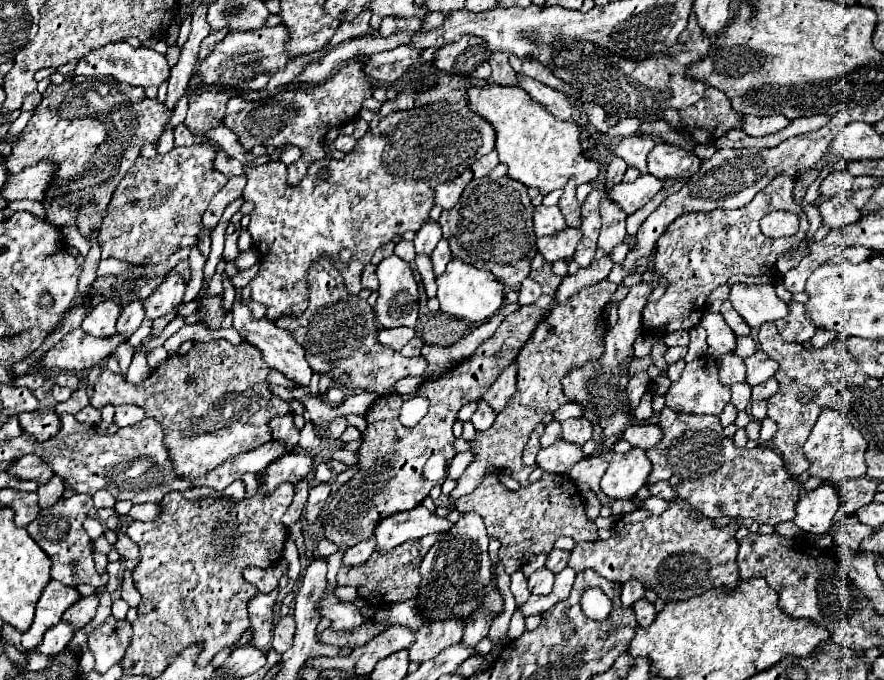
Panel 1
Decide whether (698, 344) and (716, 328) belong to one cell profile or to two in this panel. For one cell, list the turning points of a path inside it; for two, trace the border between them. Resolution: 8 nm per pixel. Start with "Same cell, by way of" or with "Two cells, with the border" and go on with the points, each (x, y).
Two cells, with the border (700, 323), (703, 325), (703, 328), (705, 328), (707, 333), (708, 355)

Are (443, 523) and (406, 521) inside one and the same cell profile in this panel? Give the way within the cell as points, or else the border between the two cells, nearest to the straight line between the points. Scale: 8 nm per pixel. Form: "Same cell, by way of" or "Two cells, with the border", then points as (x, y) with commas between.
Same cell, by way of (424, 524)

